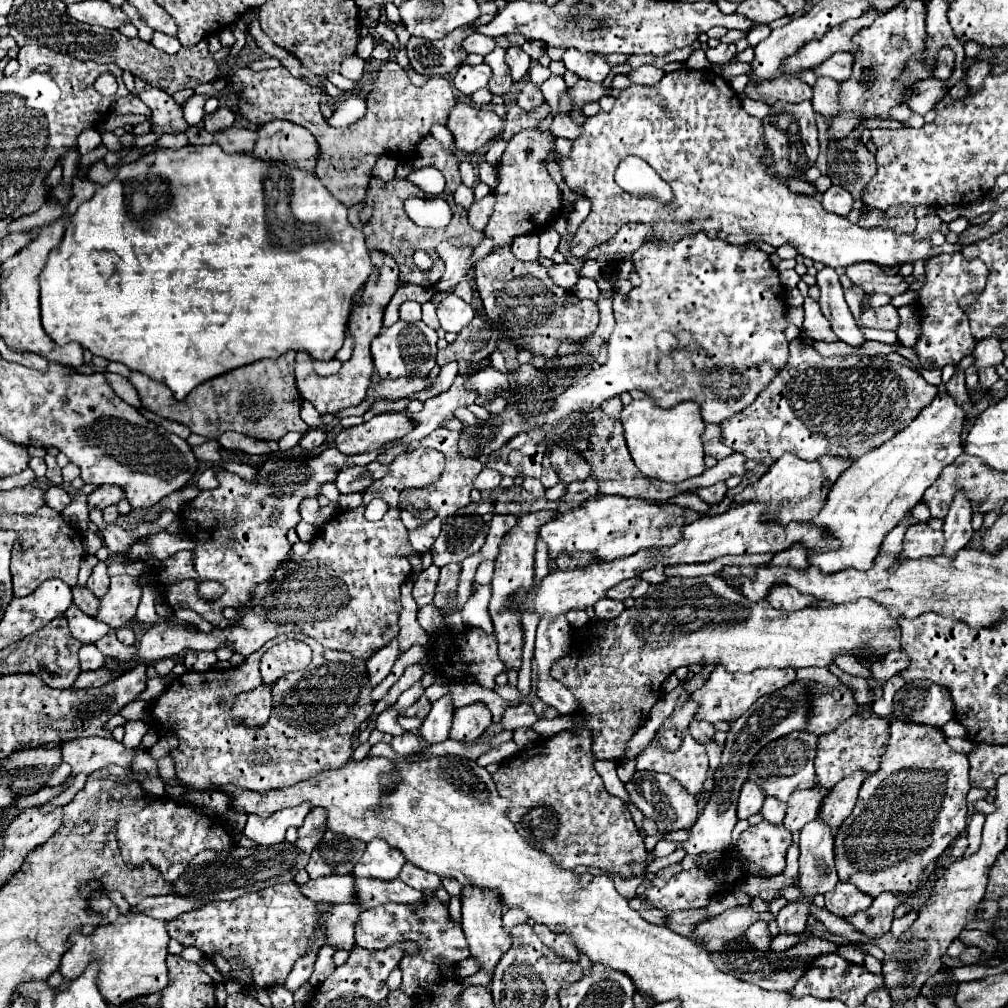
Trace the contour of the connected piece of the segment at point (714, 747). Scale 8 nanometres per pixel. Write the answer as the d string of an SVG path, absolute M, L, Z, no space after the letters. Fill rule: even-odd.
M714 739L706 741L706 743L704 743L704 747L706 747L706 753L708 753L708 757L710 757L710 769L712 769L712 771L716 771L716 767L720 765L722 747L720 747L720 745L718 745Z

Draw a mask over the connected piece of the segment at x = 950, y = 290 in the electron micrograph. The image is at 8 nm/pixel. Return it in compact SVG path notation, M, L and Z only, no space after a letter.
M942 253L926 261L926 281L918 291L916 307L922 333L912 347L922 369L942 369L944 365L958 365L960 359L968 357L974 351L974 335L970 331L968 315L958 301L966 295L978 295L986 281L988 267L978 259L966 259L962 253Z

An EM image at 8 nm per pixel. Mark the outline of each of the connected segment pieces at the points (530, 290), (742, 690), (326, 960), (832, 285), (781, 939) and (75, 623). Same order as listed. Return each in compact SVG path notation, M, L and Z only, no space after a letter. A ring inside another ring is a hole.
M510 247L492 251L486 259L478 261L474 265L474 275L476 275L476 287L482 297L486 315L488 315L490 323L494 323L494 327L498 327L500 337L508 343L508 345L504 345L504 355L508 355L508 357L514 357L514 353L520 349L528 349L534 355L554 359L558 355L558 347L562 343L566 343L566 341L580 343L588 335L592 335L598 327L598 305L592 299L578 299L574 293L558 287L552 281L552 277L548 275L548 269L538 259L532 263L520 261L512 255Z
M718 665L710 677L706 679L706 683L692 693L692 699L700 703L700 709L696 711L698 719L704 719L708 723L716 723L716 721L732 721L738 719L744 711L748 711L748 707L762 695L768 695L776 689L782 689L784 685L792 683L796 679L796 671L790 667L784 669L756 669L750 673L730 673L726 671L722 665Z
M324 945L324 947L318 951L318 959L316 959L316 963L314 963L314 971L312 971L312 977L310 977L310 985L312 985L312 987L318 987L318 981L314 981L314 975L320 977L320 979L326 979L326 977L336 969L336 965L334 965L334 961L332 961L334 951L336 951L336 949L330 947L330 945Z
M824 267L822 271L818 271L816 279L818 279L818 287L820 287L818 303L822 307L824 317L830 321L834 333L838 335L838 339L848 345L854 345L854 347L862 345L866 341L864 333L856 325L856 321L848 309L848 303L844 299L844 291L842 291L836 271L832 267Z
M804 932L802 935L788 935L788 934L779 934L772 939L770 950L774 952L784 951L800 941L806 939L807 933Z
M70 605L66 609L64 617L68 619L70 633L82 643L96 643L100 637L104 637L110 631L110 627L106 627L106 623L84 615L76 605Z

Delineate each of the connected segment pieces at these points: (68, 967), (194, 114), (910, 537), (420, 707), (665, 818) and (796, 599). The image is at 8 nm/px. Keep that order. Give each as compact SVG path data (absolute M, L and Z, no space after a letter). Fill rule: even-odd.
M120 913L114 923L98 925L90 935L80 931L70 935L70 949L62 957L60 973L64 979L76 979L82 975L90 959L100 959L98 987L108 1003L120 1005L132 997L162 991L168 985L166 957L170 935L166 931L168 921L152 919L146 913Z
M192 95L186 103L184 103L184 119L188 125L198 125L204 117L204 101L208 99L210 95Z
M924 523L910 525L904 541L902 541L902 551L898 561L892 567L898 567L900 559L918 559L918 557L934 557L940 555L944 547L944 535L942 531L934 531Z
M420 697L414 705L404 709L404 715L406 717L420 717L420 719L424 719L430 713L430 707L432 707L432 703L426 697Z
M636 771L628 783L624 783L630 801L644 813L646 819L652 819L658 825L660 833L666 831L678 831L678 829L690 829L698 819L698 807L696 799L688 795L688 791L670 775L658 775L648 771Z
M774 585L774 589L770 589L768 593L768 603L784 611L798 611L812 605L814 601L816 599L812 595L802 595L798 589L790 585Z

